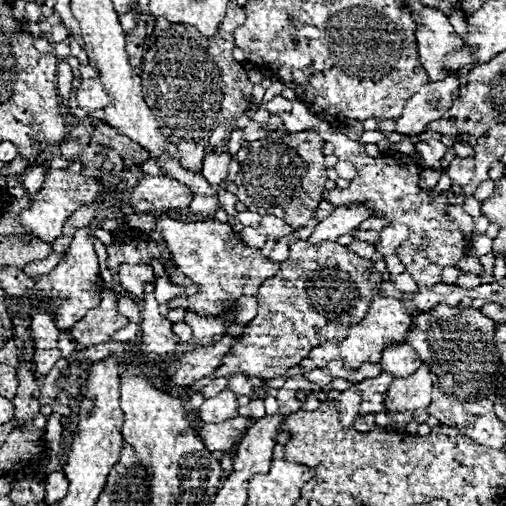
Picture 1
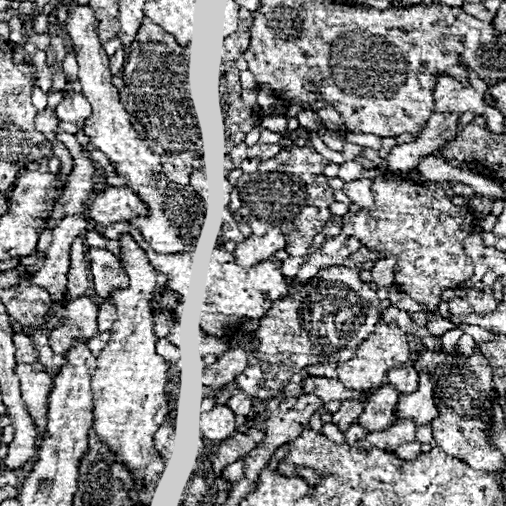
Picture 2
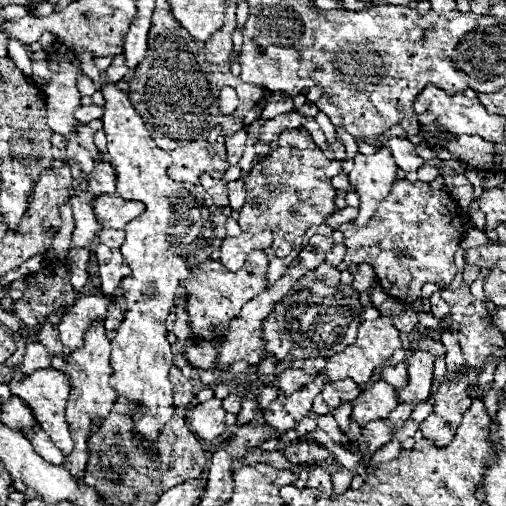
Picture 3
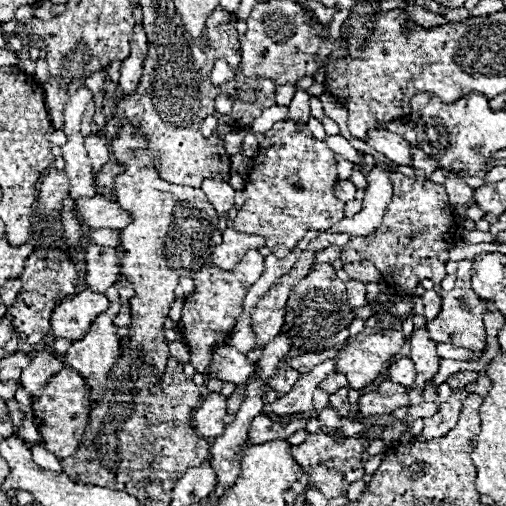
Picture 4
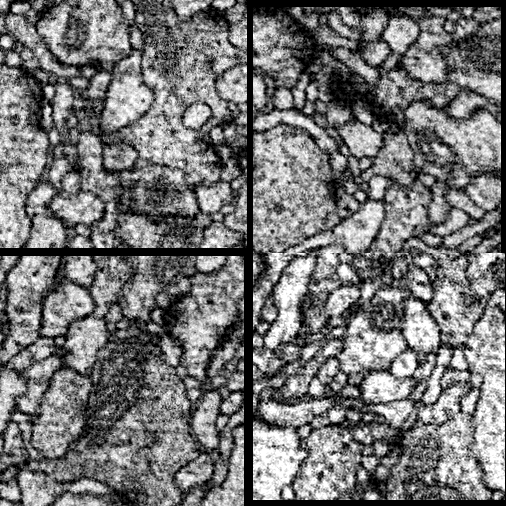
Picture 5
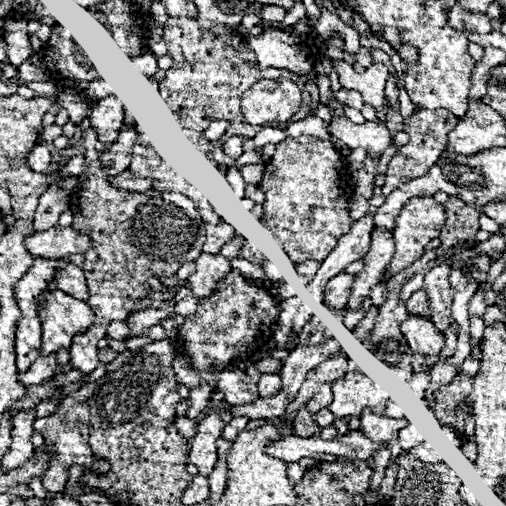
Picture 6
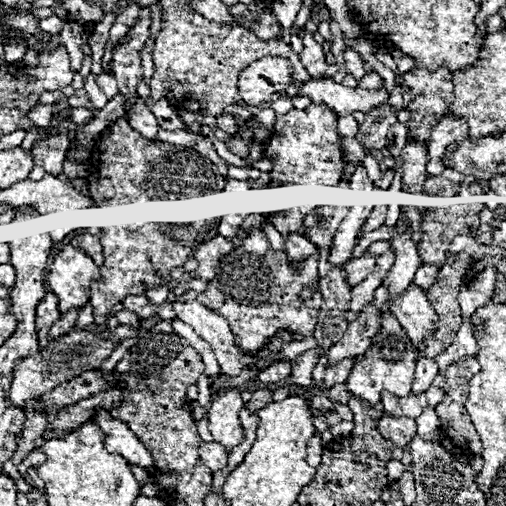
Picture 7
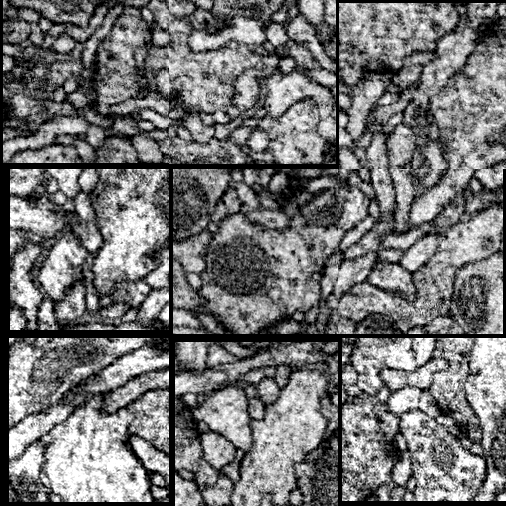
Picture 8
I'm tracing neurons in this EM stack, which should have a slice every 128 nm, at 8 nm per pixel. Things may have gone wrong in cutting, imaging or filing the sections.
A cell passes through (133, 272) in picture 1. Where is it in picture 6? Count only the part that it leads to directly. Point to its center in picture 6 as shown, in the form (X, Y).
(72, 281)

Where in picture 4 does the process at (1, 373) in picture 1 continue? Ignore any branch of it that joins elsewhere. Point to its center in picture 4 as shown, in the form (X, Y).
(29, 432)

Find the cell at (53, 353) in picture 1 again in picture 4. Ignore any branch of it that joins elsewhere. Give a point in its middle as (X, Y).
(61, 412)

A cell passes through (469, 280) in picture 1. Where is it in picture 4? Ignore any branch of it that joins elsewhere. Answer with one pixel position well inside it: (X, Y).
(431, 300)

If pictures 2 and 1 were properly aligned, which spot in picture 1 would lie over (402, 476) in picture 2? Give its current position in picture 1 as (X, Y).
(405, 452)

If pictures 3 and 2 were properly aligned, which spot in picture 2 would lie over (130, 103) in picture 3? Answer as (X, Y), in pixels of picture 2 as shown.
(116, 102)

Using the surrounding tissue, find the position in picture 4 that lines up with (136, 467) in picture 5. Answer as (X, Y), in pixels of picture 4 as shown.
(145, 465)

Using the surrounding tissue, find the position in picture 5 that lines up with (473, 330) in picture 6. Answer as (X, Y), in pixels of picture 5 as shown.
(464, 301)

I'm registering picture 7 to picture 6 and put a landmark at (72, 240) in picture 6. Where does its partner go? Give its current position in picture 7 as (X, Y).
(89, 196)

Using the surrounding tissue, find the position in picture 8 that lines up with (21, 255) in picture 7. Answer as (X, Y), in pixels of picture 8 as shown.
(20, 253)

